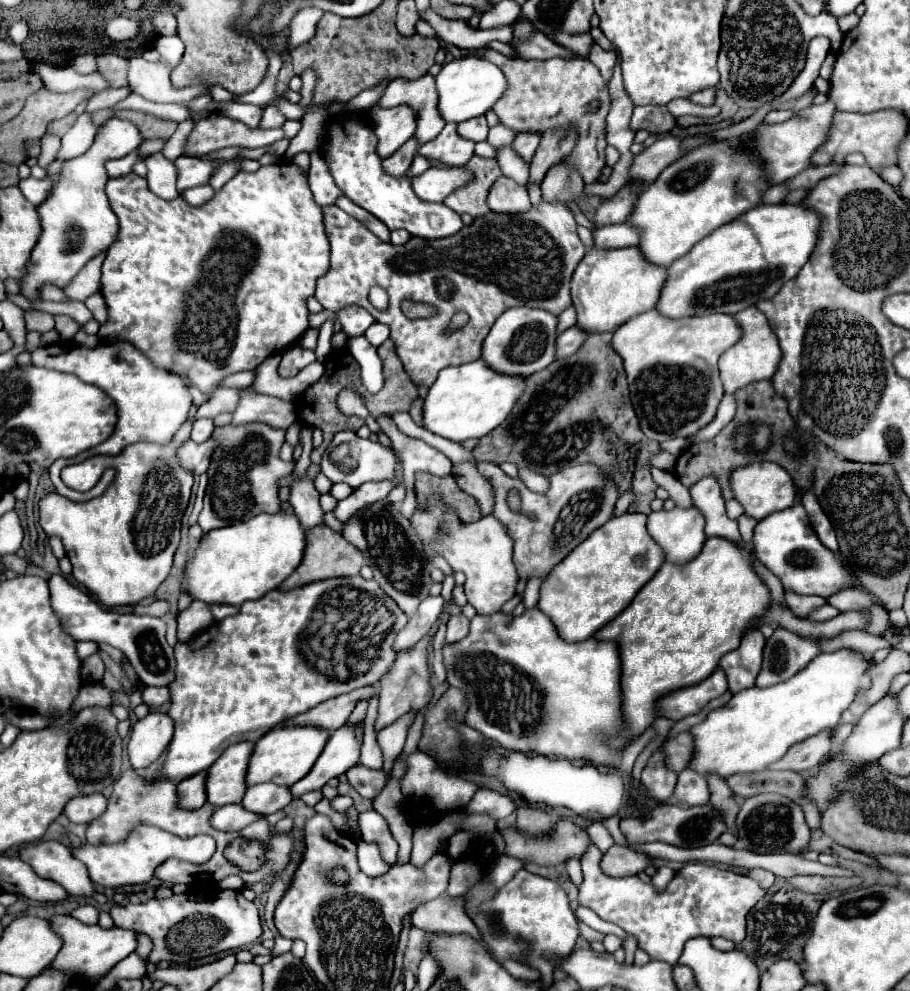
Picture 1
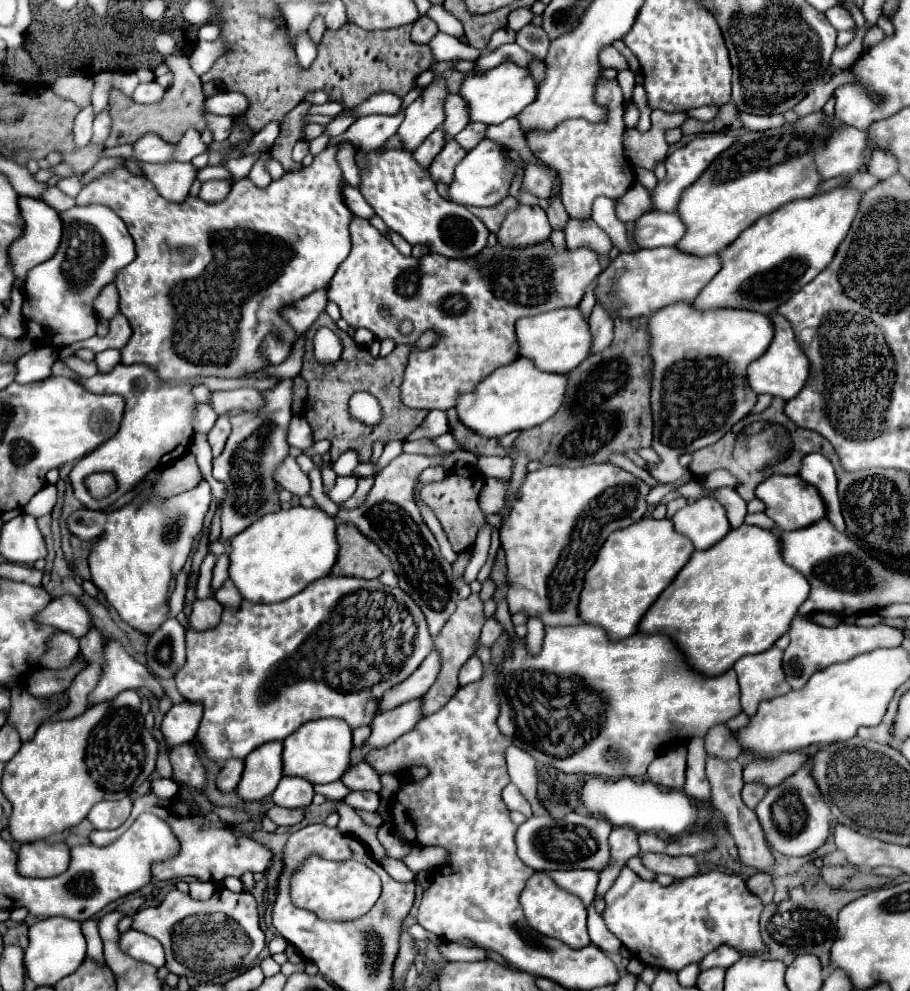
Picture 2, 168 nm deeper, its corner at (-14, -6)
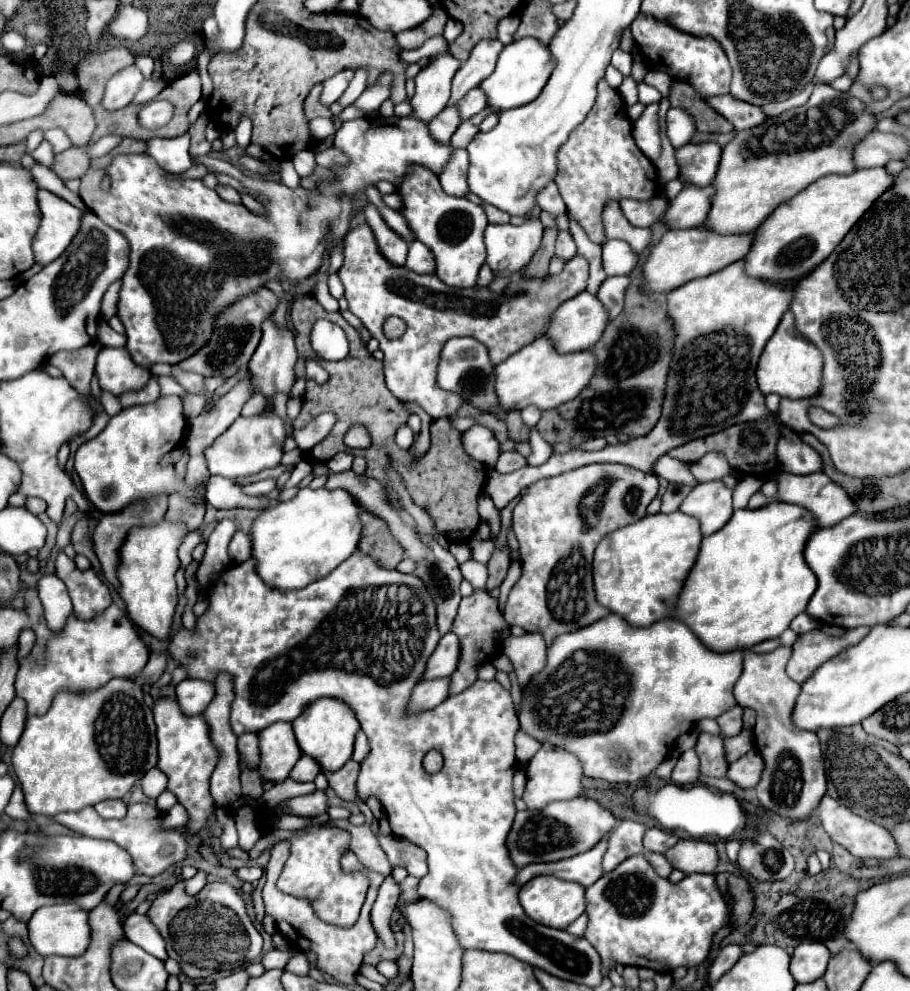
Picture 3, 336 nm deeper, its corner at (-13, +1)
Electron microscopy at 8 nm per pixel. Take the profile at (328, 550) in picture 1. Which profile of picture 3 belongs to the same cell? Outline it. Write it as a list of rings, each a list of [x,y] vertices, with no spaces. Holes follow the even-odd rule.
[[[361,511],[359,513],[363,531],[361,531],[361,541],[357,545],[359,551],[375,557],[375,561],[385,567],[385,569],[395,569],[395,565],[403,559],[403,549],[395,539],[391,539],[391,533],[387,531],[387,525],[381,523],[375,515]]]

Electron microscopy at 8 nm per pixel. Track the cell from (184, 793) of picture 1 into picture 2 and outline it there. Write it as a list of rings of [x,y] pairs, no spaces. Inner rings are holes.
[[[230,758],[228,762],[222,764],[220,768],[220,774],[218,774],[218,788],[222,792],[230,792],[238,786],[240,778],[242,778],[242,772],[244,772],[244,760],[236,760],[236,758]]]

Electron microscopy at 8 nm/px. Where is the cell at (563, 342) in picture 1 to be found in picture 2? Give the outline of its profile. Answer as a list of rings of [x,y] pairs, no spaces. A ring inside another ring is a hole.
[[[596,302],[594,310],[590,314],[590,328],[592,328],[592,336],[594,336],[592,352],[598,352],[598,350],[604,350],[606,346],[610,346],[614,318],[608,314],[608,310],[604,310],[604,306],[600,306],[600,302]]]

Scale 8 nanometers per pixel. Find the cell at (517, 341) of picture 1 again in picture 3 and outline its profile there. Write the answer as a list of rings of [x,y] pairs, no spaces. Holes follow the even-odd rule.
[[[587,291],[575,295],[573,299],[559,305],[559,309],[553,313],[551,323],[545,331],[545,337],[553,343],[557,353],[577,353],[591,349],[603,335],[607,327],[607,311],[599,303],[599,299]]]

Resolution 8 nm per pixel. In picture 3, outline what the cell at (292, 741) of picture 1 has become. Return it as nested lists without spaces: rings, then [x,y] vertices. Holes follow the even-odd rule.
[[[319,699],[299,715],[299,719],[293,721],[293,733],[297,739],[297,745],[303,755],[309,755],[315,759],[323,773],[339,771],[353,755],[353,741],[359,731],[359,721],[355,719],[353,711],[345,707],[345,703],[337,699]]]

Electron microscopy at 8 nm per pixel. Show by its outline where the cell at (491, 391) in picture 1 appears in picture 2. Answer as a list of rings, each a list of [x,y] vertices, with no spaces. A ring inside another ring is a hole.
[[[518,358],[516,362],[494,370],[478,384],[472,394],[462,394],[458,398],[456,410],[460,420],[474,432],[486,438],[500,438],[508,432],[526,430],[552,418],[552,414],[556,414],[556,410],[564,402],[566,384],[568,376],[542,372],[530,358]]]

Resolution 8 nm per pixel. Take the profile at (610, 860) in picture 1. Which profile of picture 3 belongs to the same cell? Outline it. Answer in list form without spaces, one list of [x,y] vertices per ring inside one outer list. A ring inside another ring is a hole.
[[[681,839],[665,853],[665,859],[683,873],[715,873],[717,851],[713,843]]]

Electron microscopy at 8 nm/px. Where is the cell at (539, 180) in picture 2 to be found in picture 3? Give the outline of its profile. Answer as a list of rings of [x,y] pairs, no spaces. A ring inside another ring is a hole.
[[[553,181],[547,183],[547,185],[537,193],[537,205],[539,205],[541,209],[553,213],[555,217],[565,211],[565,203],[563,203],[563,199],[561,199],[561,195],[559,195],[559,189],[557,189],[557,185],[555,185]]]

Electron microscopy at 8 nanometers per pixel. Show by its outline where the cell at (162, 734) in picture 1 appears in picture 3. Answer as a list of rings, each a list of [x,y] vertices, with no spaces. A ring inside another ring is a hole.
[[[185,679],[175,687],[175,699],[181,711],[189,717],[201,715],[213,697],[215,697],[215,687],[199,679]]]

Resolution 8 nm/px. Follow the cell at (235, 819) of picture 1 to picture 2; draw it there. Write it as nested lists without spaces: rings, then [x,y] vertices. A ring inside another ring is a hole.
[[[272,806],[268,810],[268,816],[280,826],[280,828],[288,828],[288,826],[296,826],[304,820],[304,814],[306,814],[306,808],[296,808],[296,810],[290,810],[290,808],[282,808],[282,806]]]

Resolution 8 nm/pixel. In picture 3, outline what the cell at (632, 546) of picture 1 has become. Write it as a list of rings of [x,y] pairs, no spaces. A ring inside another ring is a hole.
[[[681,511],[663,515],[645,515],[643,519],[625,525],[613,533],[607,533],[595,551],[593,561],[593,587],[595,597],[603,607],[607,607],[611,613],[621,615],[631,627],[647,627],[659,619],[665,619],[671,615],[677,595],[683,587],[683,581],[693,567],[699,551],[701,535],[699,535],[699,523],[691,519],[689,515],[683,515]]]

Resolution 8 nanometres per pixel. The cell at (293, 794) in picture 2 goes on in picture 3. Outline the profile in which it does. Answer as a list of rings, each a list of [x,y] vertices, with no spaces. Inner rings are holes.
[[[303,755],[303,757],[295,763],[295,767],[291,769],[289,777],[291,777],[293,781],[297,781],[297,783],[307,783],[307,781],[313,781],[319,771],[321,771],[321,767],[315,765],[315,759],[309,759],[307,755]]]

